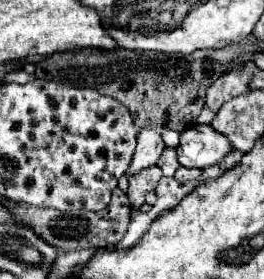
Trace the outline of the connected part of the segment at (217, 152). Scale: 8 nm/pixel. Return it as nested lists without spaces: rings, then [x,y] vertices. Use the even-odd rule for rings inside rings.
[[[193,125],[181,133],[181,143],[177,147],[179,163],[183,167],[205,169],[219,163],[231,153],[231,141],[227,135],[215,131],[211,125]]]

